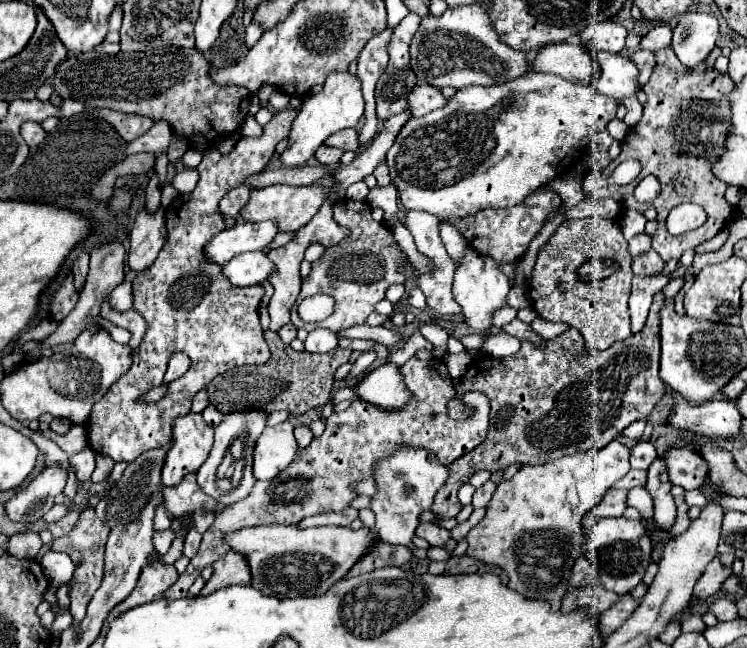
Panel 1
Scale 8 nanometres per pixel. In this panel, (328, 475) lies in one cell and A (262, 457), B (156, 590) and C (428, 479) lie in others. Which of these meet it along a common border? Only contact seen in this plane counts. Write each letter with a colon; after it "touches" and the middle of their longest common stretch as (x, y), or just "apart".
A: touches (281, 471)
B: touches (171, 585)
C: touches (411, 446)

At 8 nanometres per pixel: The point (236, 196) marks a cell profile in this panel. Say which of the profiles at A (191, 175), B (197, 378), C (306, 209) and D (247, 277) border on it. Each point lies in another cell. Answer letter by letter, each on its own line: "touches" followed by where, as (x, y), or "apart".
A: apart
B: touches (223, 196)
C: touches (245, 203)
D: apart

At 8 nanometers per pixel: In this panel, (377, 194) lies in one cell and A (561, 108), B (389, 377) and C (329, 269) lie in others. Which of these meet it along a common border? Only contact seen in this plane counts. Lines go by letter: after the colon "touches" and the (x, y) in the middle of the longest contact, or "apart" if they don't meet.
A: touches (396, 188)
B: apart
C: touches (387, 225)

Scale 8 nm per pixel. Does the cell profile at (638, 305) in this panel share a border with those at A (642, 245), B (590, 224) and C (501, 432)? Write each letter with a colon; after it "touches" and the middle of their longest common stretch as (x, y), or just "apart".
A: apart
B: touches (628, 304)
C: touches (647, 314)

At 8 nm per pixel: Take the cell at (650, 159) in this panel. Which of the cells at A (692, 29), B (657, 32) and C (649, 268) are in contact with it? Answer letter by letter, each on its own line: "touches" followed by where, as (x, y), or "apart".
A: touches (681, 61)
B: touches (662, 48)
C: touches (657, 255)

